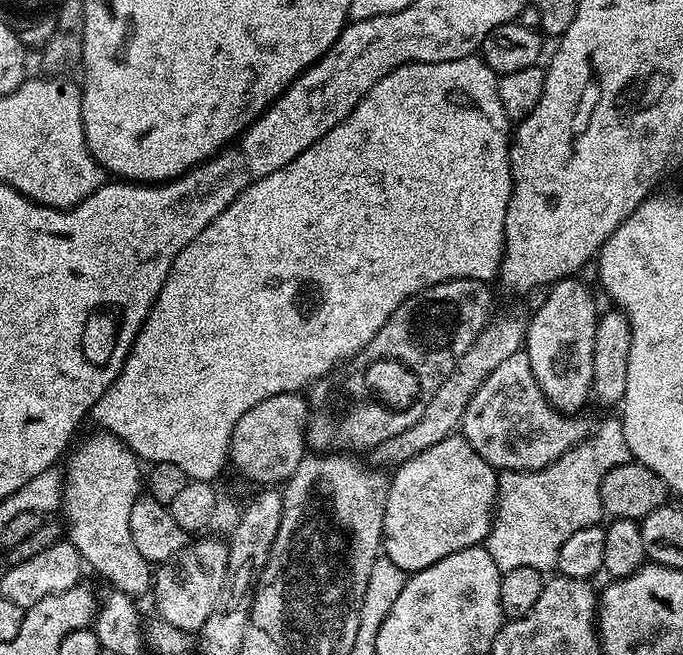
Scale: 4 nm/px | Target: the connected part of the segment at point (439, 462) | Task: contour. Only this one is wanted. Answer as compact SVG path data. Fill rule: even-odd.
M462 434L450 435L442 442L430 446L430 450L422 450L422 454L414 454L414 458L410 458L410 462L400 465L399 468L391 473L388 481L386 510L384 511L383 555L390 562L394 562L394 566L401 568L405 574L411 574L420 572L426 566L434 566L434 562L438 562L442 558L446 558L458 550L466 550L467 548L475 548L483 545L485 541L487 541L489 530L492 529L492 514L496 510L497 479L497 469L492 468L490 462L486 462L486 458L482 458L482 454L478 454L478 450L474 450L474 446L470 446L470 442L466 442L466 438Z

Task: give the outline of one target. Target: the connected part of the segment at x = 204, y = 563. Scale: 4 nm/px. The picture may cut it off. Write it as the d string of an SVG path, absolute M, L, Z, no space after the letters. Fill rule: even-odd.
M205 535L203 538L205 540L200 540L193 543L191 546L184 549L183 552L180 553L179 556L176 557L174 562L169 562L166 564L161 564L159 567L155 569L154 572L154 597L156 596L156 612L155 615L159 617L161 620L165 620L166 622L170 622L170 626L178 626L182 630L186 630L187 632L191 632L193 634L199 633L200 628L206 622L206 618L210 618L210 610L217 604L216 599L218 598L218 594L220 593L221 588L224 586L224 575L226 574L226 566L228 565L228 545L222 539L215 540L214 537Z

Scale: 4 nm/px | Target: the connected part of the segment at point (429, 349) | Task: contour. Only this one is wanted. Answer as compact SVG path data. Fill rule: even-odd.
M447 280L429 288L423 288L418 294L414 294L400 303L394 310L394 314L390 314L390 318L384 323L382 330L378 330L376 337L357 356L352 357L351 360L347 361L346 366L339 370L327 372L321 380L315 381L307 389L306 399L310 413L306 429L307 447L316 454L331 454L333 452L352 454L360 450L356 448L365 448L365 450L377 448L379 444L386 442L386 438L394 438L394 434L402 434L402 430L414 426L414 422L418 422L420 414L426 410L430 398L434 398L434 390L438 390L438 386L442 386L442 382L446 382L446 374L450 374L450 370L454 370L458 358L462 358L462 354L466 354L466 350L470 350L474 338L478 338L480 331L488 324L490 319L488 311L492 308L492 292L488 288L491 287L483 280Z

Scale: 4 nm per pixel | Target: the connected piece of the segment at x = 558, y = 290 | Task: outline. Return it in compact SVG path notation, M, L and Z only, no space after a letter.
M580 278L557 280L547 289L548 304L538 305L528 320L526 351L530 370L542 394L560 412L579 413L592 396L594 330L598 319L592 291Z

